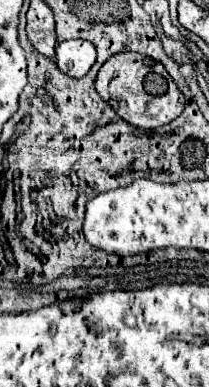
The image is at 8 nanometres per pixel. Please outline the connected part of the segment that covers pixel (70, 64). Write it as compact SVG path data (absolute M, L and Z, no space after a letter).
M66 40L56 48L58 68L72 78L86 76L94 62L96 62L96 48L88 40Z

